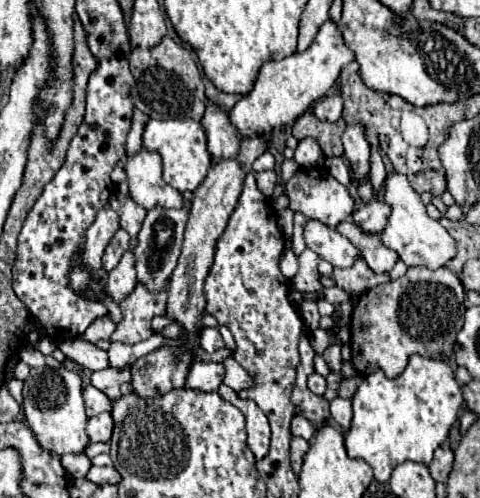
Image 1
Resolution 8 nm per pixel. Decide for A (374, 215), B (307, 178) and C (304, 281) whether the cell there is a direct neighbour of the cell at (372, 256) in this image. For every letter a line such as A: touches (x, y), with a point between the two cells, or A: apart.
A: touches (362, 228)
B: touches (342, 221)
C: apart

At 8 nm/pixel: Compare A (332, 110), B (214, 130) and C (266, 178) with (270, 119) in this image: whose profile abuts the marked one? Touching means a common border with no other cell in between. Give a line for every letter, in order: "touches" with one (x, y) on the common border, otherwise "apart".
A: touches (322, 96)
B: touches (233, 124)
C: apart

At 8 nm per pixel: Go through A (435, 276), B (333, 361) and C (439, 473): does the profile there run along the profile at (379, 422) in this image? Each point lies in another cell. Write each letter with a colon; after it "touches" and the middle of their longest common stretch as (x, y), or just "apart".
A: touches (405, 368)
B: apart
C: touches (434, 452)

